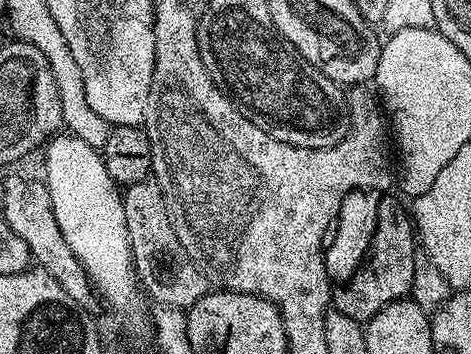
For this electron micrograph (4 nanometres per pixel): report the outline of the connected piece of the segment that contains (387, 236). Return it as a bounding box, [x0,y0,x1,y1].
[333,195,417,323]

